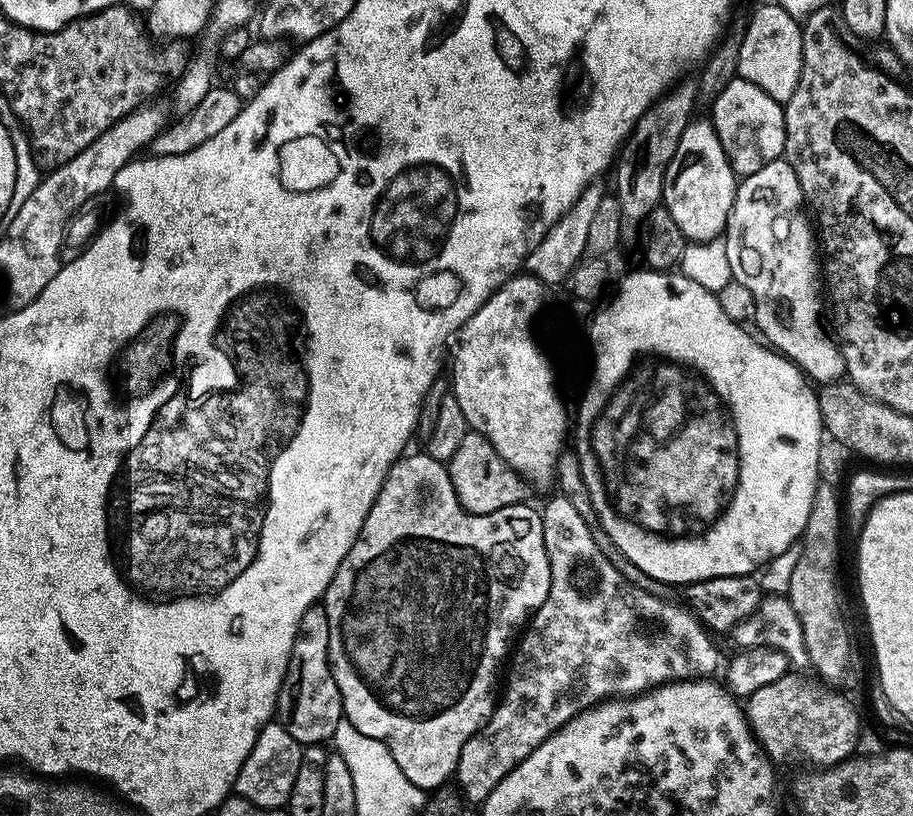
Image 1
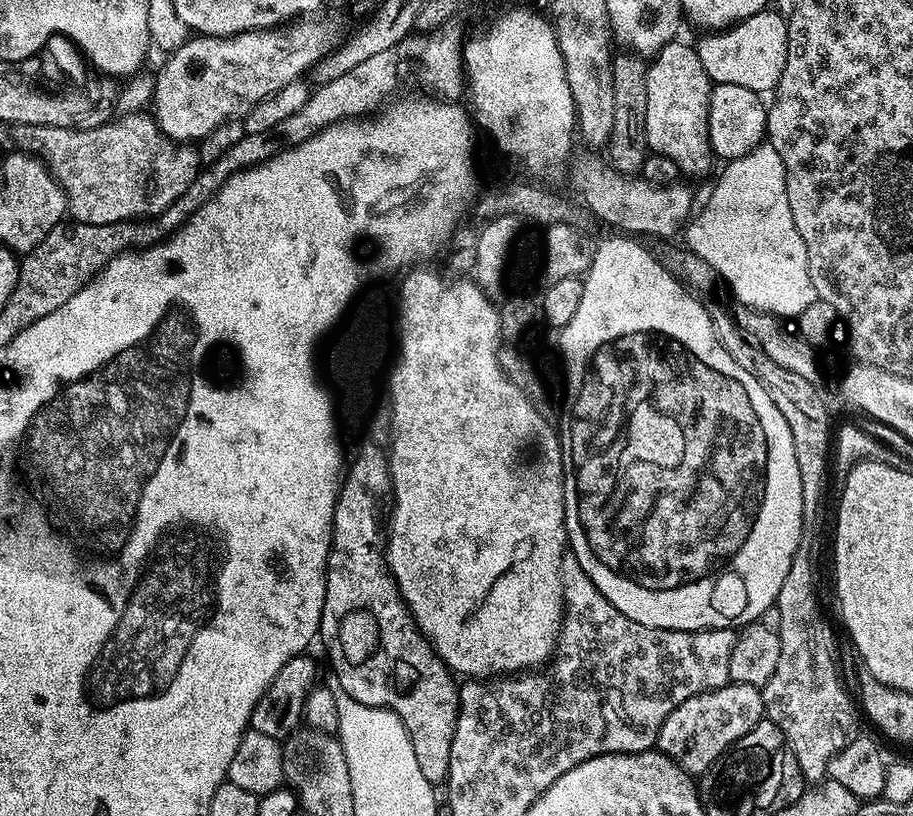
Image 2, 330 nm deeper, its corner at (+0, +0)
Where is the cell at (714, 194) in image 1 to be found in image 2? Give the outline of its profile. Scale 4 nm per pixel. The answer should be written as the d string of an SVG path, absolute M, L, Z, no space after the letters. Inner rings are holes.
M673 42L666 45L665 48L660 49L655 53L654 59L648 64L648 77L646 78L646 114L644 115L644 133L648 139L649 149L657 156L665 156L666 158L674 158L674 162L680 168L681 173L688 174L688 172L704 172L711 166L714 161L714 153L712 150L712 143L708 137L708 93L710 91L710 81L706 70L702 66L702 62L698 58L695 47L691 43L680 44L681 42Z

